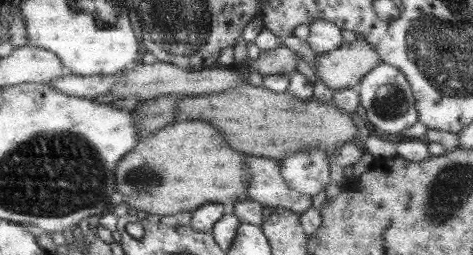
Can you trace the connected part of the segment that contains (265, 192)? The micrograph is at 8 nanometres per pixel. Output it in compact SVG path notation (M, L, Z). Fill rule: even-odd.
M247 156L245 165L250 172L247 199L271 208L291 209L300 215L312 207L312 197L304 196L288 186L279 160Z

